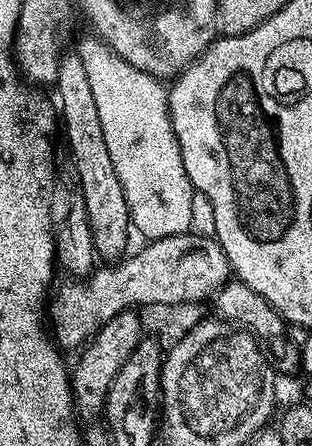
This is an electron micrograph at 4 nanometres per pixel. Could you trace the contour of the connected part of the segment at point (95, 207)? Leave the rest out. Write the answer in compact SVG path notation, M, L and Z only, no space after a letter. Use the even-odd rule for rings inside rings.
M65 53L61 56L61 62L57 64L57 81L55 84L57 90L57 99L55 98L56 106L59 108L59 119L63 124L63 135L65 131L65 143L69 146L69 151L73 154L73 171L77 174L76 186L79 188L81 196L83 197L83 205L87 209L87 221L91 225L91 233L93 234L93 249L98 256L101 255L102 260L117 261L126 254L125 246L129 243L129 231L131 235L131 224L129 221L129 210L127 209L127 201L123 197L123 185L119 185L119 177L115 177L115 164L111 162L111 153L107 153L107 140L103 138L103 124L99 121L99 108L95 106L95 93L91 93L91 85L87 81L87 73L83 70L83 61L79 61L76 53Z

